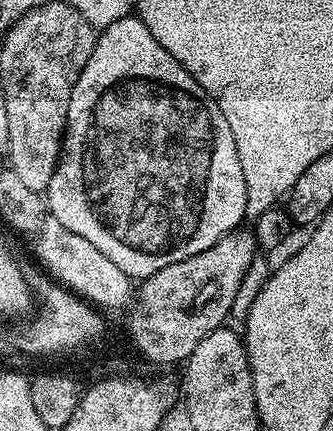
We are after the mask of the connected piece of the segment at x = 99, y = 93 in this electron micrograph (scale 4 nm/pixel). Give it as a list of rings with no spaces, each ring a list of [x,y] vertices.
[[[136,16],[121,18],[115,20],[109,27],[102,29],[100,33],[98,33],[95,48],[91,52],[91,56],[87,60],[87,64],[83,68],[83,72],[79,76],[79,80],[71,92],[71,100],[69,101],[69,107],[67,108],[67,120],[65,121],[65,133],[61,144],[61,157],[57,159],[57,167],[51,176],[51,184],[47,191],[47,210],[51,215],[52,221],[63,224],[63,228],[75,232],[75,236],[83,236],[83,240],[95,244],[95,248],[99,248],[99,252],[103,252],[103,256],[107,256],[107,260],[111,260],[111,264],[117,265],[124,274],[128,274],[130,279],[143,280],[147,276],[159,272],[159,268],[167,268],[167,264],[175,264],[179,260],[187,260],[199,252],[207,252],[207,248],[214,246],[223,235],[232,234],[234,230],[238,229],[238,227],[244,223],[241,221],[246,221],[246,208],[247,184],[243,180],[243,164],[239,164],[239,152],[235,148],[235,136],[231,136],[231,128],[227,128],[227,120],[223,120],[223,112],[217,107],[216,101],[206,95],[198,82],[181,67],[179,60],[175,60],[175,56],[171,56],[171,52],[167,52],[161,47],[159,40],[155,40],[155,36],[151,36],[147,24],[143,24],[140,18]]]

